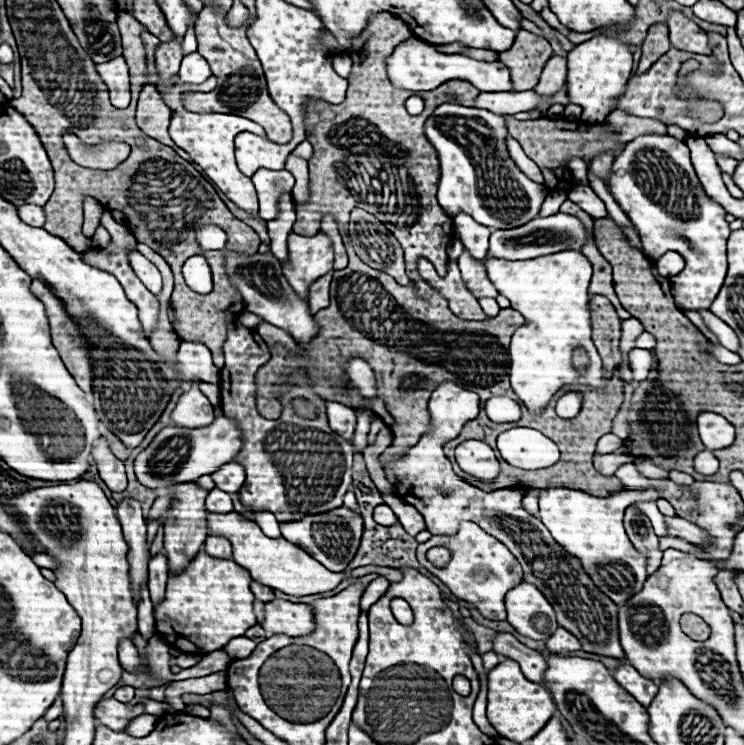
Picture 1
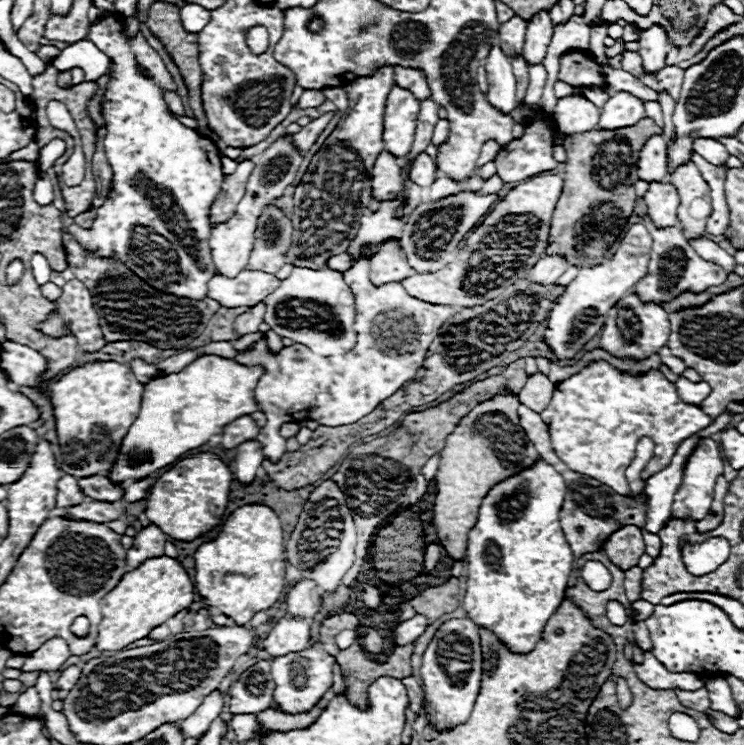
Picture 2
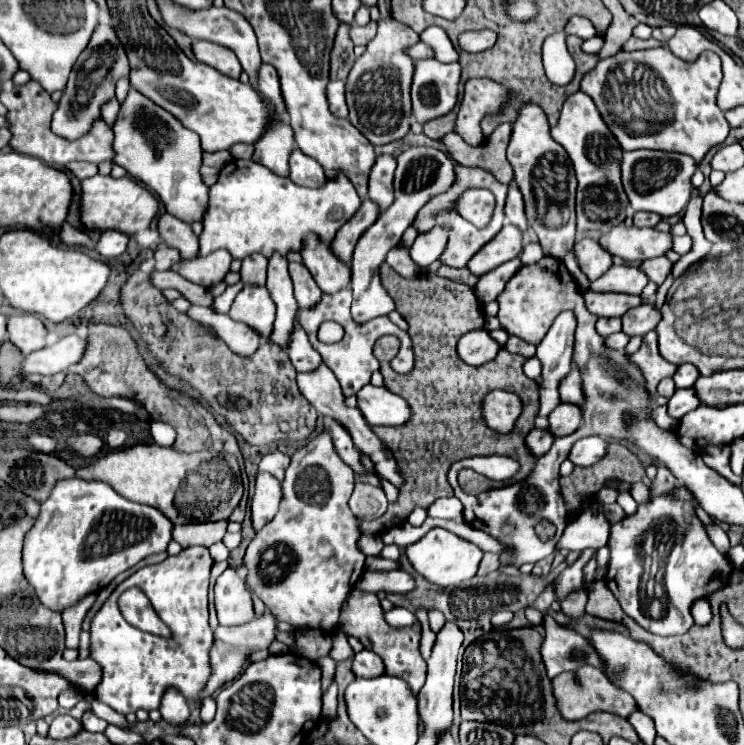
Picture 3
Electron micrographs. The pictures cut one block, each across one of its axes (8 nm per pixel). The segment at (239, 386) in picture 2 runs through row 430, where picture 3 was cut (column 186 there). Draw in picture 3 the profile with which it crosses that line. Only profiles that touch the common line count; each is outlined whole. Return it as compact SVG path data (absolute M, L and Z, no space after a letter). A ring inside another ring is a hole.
M130 88L126 100L122 102L112 132L114 162L148 186L172 216L188 224L196 220L202 222L208 206L208 186L202 182L198 172L202 166L202 148L198 136L184 128L178 118L172 118L168 110L156 106L150 98L134 88Z

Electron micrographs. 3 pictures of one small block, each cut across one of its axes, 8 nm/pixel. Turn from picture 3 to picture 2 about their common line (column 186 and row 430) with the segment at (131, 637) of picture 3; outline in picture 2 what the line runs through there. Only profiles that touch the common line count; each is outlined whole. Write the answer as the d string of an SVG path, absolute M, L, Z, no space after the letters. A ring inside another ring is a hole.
M606 362L590 364L580 374L560 382L548 408L540 412L540 416L548 424L548 434L556 456L570 470L596 478L612 490L618 490L618 494L628 494L624 472L634 458L638 438L648 436L656 444L654 458L642 474L644 478L650 478L670 466L678 444L712 422L712 418L698 406L680 402L674 382L666 380L662 372L648 372L640 378L632 378L620 374Z

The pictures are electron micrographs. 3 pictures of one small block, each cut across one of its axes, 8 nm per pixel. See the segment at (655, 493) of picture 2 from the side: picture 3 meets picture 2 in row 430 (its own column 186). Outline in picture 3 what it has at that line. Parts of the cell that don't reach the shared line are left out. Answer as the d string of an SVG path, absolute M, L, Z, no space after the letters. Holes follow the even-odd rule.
M168 688L162 696L162 702L160 702L160 714L168 722L180 726L188 720L188 714L190 714L188 700L176 688Z

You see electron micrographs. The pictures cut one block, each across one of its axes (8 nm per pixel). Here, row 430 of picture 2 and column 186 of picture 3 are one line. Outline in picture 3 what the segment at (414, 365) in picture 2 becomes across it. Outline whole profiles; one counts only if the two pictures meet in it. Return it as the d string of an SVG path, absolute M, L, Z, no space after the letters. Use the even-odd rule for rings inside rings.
M216 250L208 256L200 256L194 260L180 260L172 266L172 270L190 282L212 286L224 280L224 276L230 272L230 262L232 256L228 254L228 250Z

